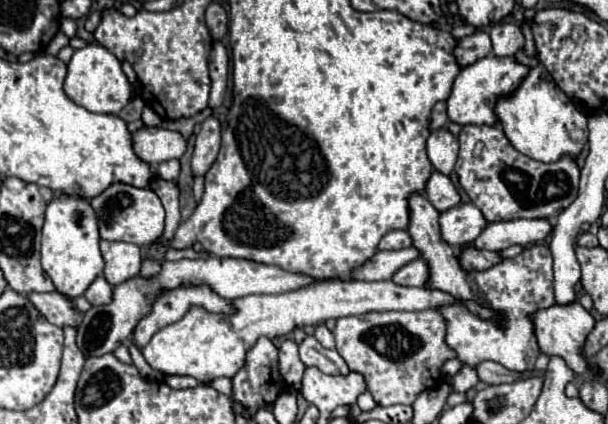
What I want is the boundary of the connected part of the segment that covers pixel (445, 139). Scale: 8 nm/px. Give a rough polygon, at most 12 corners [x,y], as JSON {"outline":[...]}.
{"outline":[[448,129],[430,133],[428,157],[436,171],[450,175],[458,139]]}

